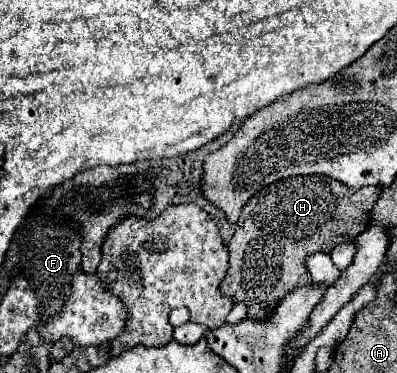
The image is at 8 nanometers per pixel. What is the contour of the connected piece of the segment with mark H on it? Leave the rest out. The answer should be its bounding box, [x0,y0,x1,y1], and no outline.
[221,174,381,320]

